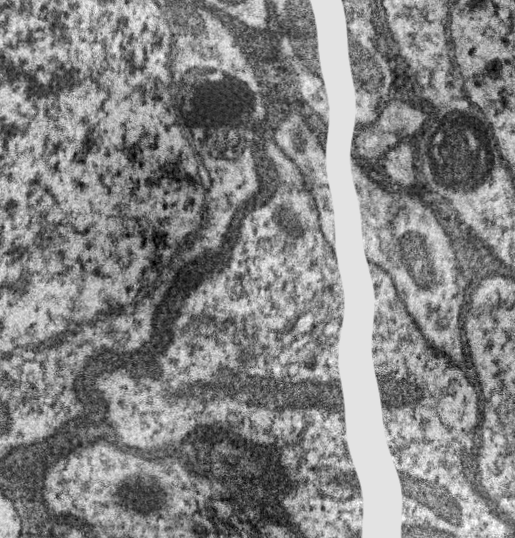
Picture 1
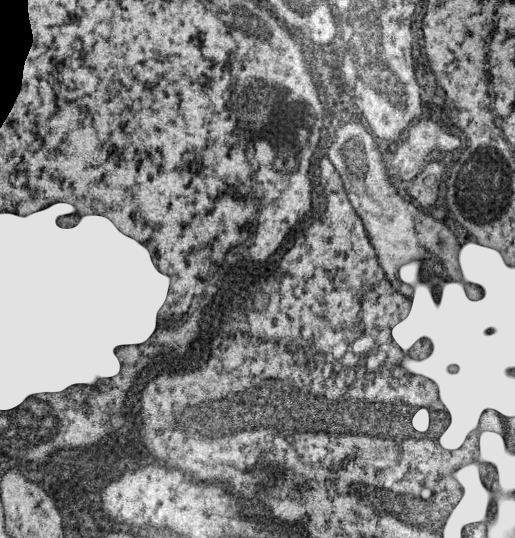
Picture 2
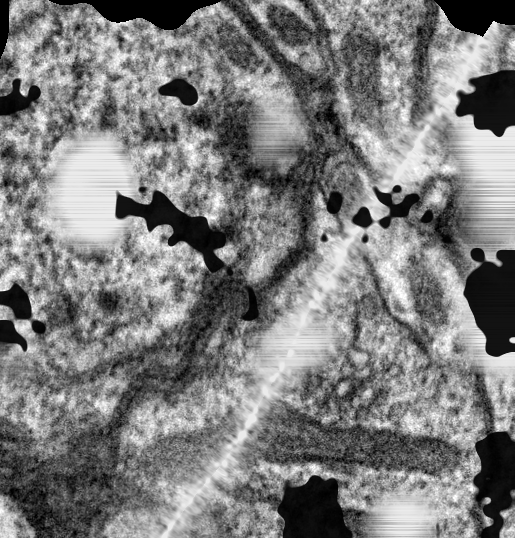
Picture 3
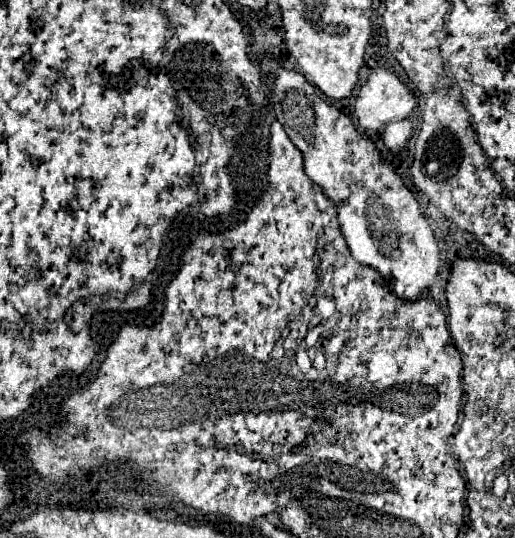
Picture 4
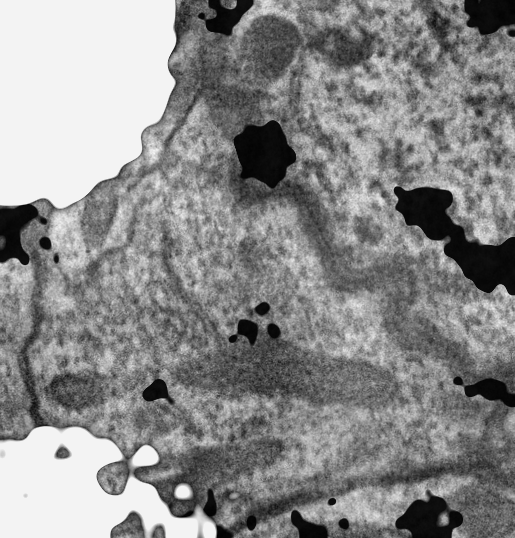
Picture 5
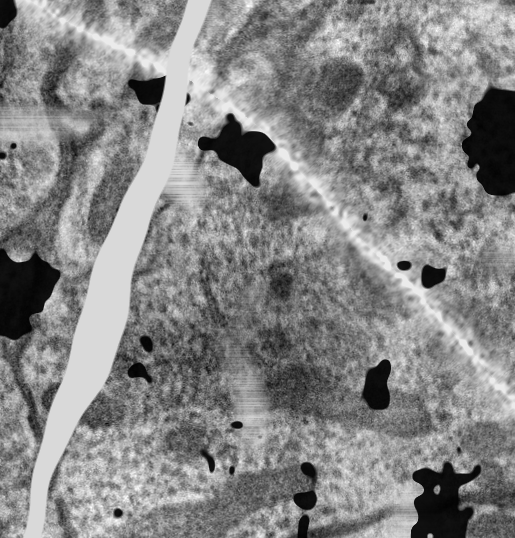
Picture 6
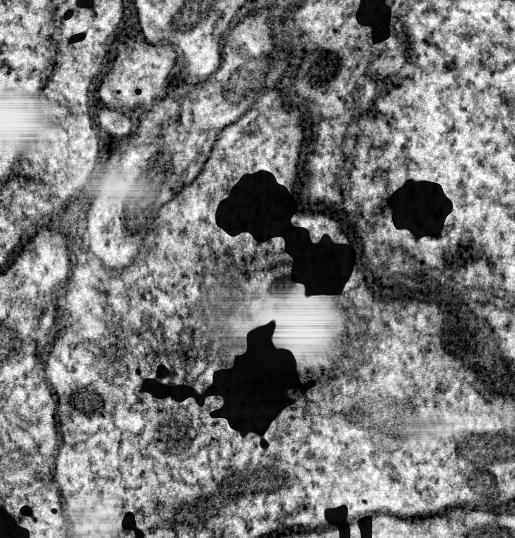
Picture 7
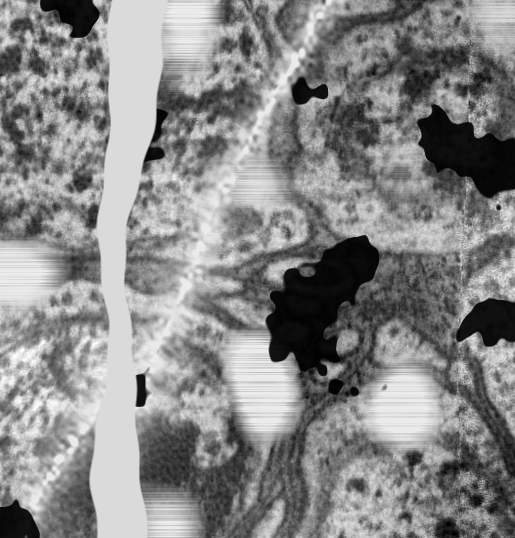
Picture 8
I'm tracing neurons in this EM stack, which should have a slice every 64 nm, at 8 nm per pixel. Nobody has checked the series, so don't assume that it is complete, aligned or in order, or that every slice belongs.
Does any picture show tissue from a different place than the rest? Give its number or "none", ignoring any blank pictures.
8

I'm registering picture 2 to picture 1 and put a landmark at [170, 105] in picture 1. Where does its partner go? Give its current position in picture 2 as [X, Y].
[237, 122]

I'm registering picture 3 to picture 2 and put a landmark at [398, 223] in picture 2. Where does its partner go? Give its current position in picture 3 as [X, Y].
[397, 251]

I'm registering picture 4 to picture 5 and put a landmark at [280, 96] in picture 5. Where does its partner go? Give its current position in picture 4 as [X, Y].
[191, 120]

